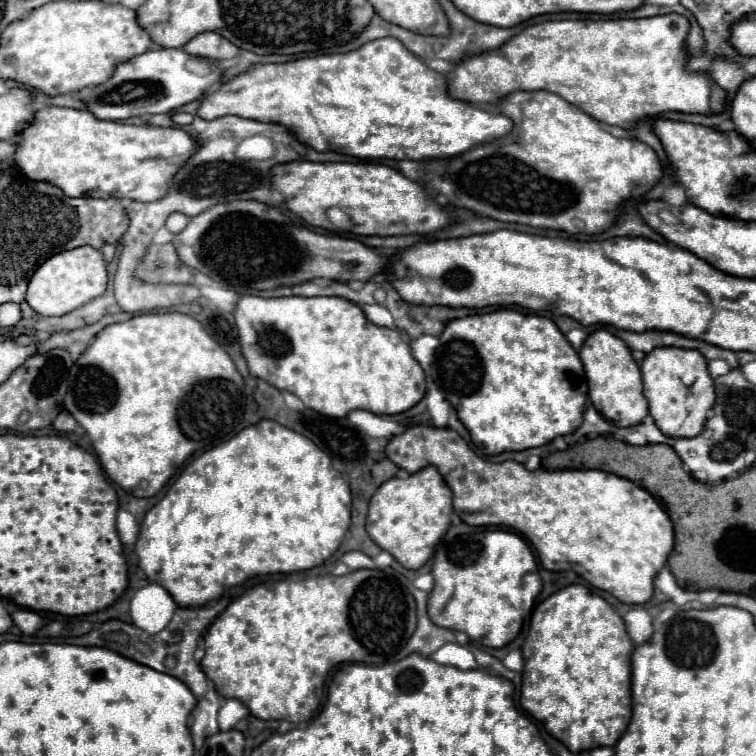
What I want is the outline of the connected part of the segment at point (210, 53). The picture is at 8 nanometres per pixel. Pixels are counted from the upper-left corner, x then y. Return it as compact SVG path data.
M201 32L193 40L189 40L183 46L183 50L191 52L193 56L203 56L203 58L209 58L209 60L235 58L239 54L239 48L217 32Z

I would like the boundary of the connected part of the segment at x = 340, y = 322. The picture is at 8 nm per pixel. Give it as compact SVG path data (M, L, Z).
M243 296L235 308L238 339L253 376L277 390L293 392L305 406L331 418L343 418L355 410L371 414L399 414L413 408L425 396L425 374L413 358L399 330L371 324L363 310L343 298L259 298Z

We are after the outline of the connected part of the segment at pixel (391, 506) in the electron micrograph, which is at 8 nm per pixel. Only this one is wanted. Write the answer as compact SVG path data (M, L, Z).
M427 466L409 478L391 478L371 496L367 532L371 540L387 550L405 568L419 570L435 552L441 536L451 524L451 488L435 466Z

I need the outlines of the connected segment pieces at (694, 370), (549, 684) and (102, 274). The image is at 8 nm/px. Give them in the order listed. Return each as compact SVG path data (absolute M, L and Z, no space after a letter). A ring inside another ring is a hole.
M655 348L641 362L643 394L649 402L649 414L663 434L675 438L693 438L705 428L707 412L715 404L713 378L707 372L707 360L699 350Z
M571 584L545 598L533 610L529 634L523 644L525 668L521 706L535 720L543 722L545 730L571 752L615 746L631 720L631 652L633 642L627 636L621 616L615 614L603 598L591 594L587 586Z
M79 246L45 260L29 280L25 300L41 316L63 316L101 296L105 292L105 286L107 270L103 254L91 246Z

